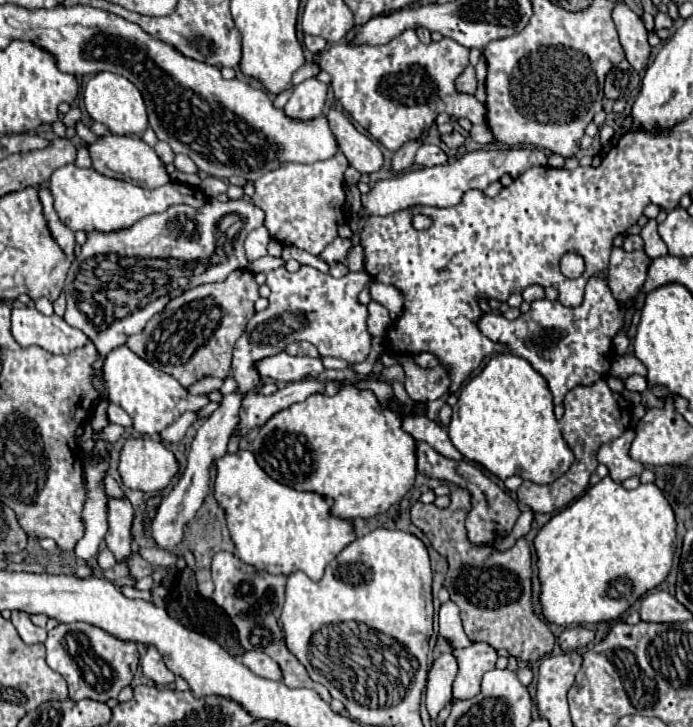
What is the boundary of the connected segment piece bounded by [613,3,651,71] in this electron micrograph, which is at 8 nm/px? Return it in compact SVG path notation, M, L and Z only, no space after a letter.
M617 3L613 9L613 21L619 33L619 41L625 51L625 59L641 71L647 65L651 47L647 43L647 29L639 15L635 15L625 3Z

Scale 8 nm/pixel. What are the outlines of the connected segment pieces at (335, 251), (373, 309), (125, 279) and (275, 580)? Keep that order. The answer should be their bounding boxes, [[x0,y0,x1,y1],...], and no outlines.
[[319,237,351,265],[367,301,391,337],[65,199,263,357],[211,551,331,703]]

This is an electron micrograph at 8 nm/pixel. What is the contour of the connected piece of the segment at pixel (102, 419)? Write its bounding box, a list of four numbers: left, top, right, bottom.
[91,395,107,431]

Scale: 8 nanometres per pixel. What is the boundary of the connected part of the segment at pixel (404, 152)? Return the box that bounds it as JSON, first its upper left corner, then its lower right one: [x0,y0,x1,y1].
[391,139,421,173]

